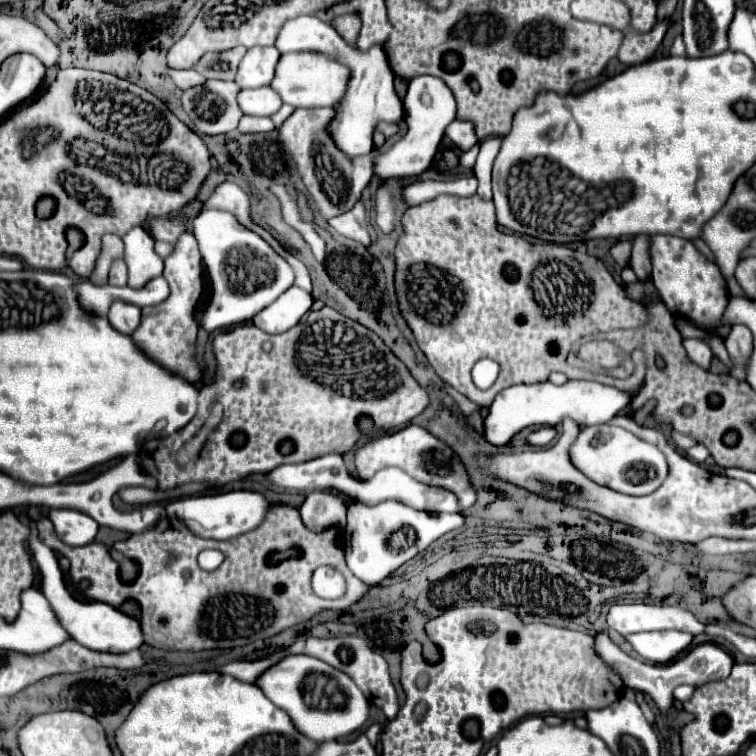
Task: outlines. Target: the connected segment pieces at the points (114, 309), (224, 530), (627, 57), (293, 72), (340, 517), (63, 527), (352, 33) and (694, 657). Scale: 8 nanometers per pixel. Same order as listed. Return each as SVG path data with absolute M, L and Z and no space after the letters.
M114 300L108 310L108 320L118 332L132 334L140 324L140 308L136 304Z
M234 490L234 492L181 497L170 501L166 505L166 512L169 519L178 518L182 520L200 538L230 540L238 534L254 530L264 520L268 506L270 506L268 500L260 492Z
M658 22L648 34L624 34L618 60L626 66L638 66L652 58L666 34L668 22Z
M306 50L306 52L282 54L276 66L276 76L270 86L282 96L284 104L290 104L294 108L322 108L322 106L332 106L344 98L348 90L348 80L350 80L350 70L342 62L338 62L328 54Z
M310 492L300 506L302 520L310 530L326 530L332 526L346 526L346 502L340 494Z
M50 510L48 518L54 524L56 536L68 546L86 546L98 534L98 522L78 510Z
M346 14L346 16L336 18L336 30L338 30L340 36L346 38L352 46L356 46L356 38L358 38L358 32L360 32L360 20L358 20L358 16Z
M598 634L596 636L596 650L598 654L610 662L610 666L622 676L622 680L626 682L628 688L636 688L636 690L642 690L646 694L650 694L656 702L656 706L666 712L672 702L674 702L674 696L672 696L672 690L682 684L682 682L694 682L694 686L702 686L710 680L720 680L720 678L726 678L730 674L730 668L734 664L732 656L722 650L720 646L716 644L702 644L702 646L696 646L694 650L690 650L684 658L672 662L672 664L666 664L666 666L652 666L652 664L644 664L636 658L630 658L628 654L624 654L610 638L608 634Z

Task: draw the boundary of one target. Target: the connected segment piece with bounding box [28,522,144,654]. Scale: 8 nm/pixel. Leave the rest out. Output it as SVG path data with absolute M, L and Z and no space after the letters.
M30 522L30 538L28 538L28 546L32 550L32 558L34 562L38 564L38 570L40 570L40 576L42 576L42 584L40 584L40 590L44 592L46 598L50 598L50 604L54 606L54 612L58 614L58 620L62 622L62 626L66 626L70 630L70 636L80 642L82 646L90 648L90 650L98 650L98 652L114 652L114 654L122 654L122 652L130 652L130 650L136 650L144 644L144 636L142 636L142 628L140 628L140 622L132 616L126 616L122 614L120 610L116 610L114 606L110 604L104 604L104 602L82 602L82 600L76 600L68 588L66 588L66 582L64 582L64 574L58 566L58 558L56 554L44 546L38 538L38 532L36 532L36 524Z

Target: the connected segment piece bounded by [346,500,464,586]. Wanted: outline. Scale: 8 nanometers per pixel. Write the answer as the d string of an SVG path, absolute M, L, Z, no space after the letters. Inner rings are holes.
M386 500L376 506L366 506L362 502L352 502L348 506L348 526L346 532L350 534L350 542L346 546L346 564L354 572L356 578L370 586L378 586L384 582L392 572L396 572L404 562L412 560L418 552L426 550L434 540L444 536L446 532L460 528L464 524L462 514L428 514L428 512L418 512L402 502L396 500ZM404 526L412 526L416 530L418 540L407 549L398 553L388 546L388 538L392 532L402 530Z

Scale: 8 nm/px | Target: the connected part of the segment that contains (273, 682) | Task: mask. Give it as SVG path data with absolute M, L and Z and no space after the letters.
M288 656L278 666L272 666L262 674L256 682L268 694L268 698L282 706L292 718L292 722L318 742L336 740L340 736L348 736L364 726L370 714L370 700L368 696L354 684L354 680L332 668L330 664L312 658L312 656Z

